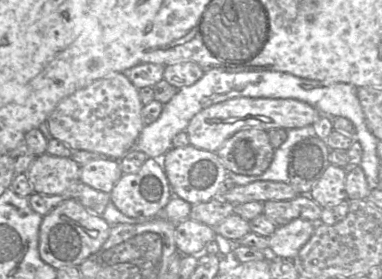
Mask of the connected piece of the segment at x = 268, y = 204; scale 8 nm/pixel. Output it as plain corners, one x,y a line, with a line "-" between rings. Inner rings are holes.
298,195
283,201
266,201
263,206
263,214
276,226
288,224
297,218
321,223
322,208
309,195

